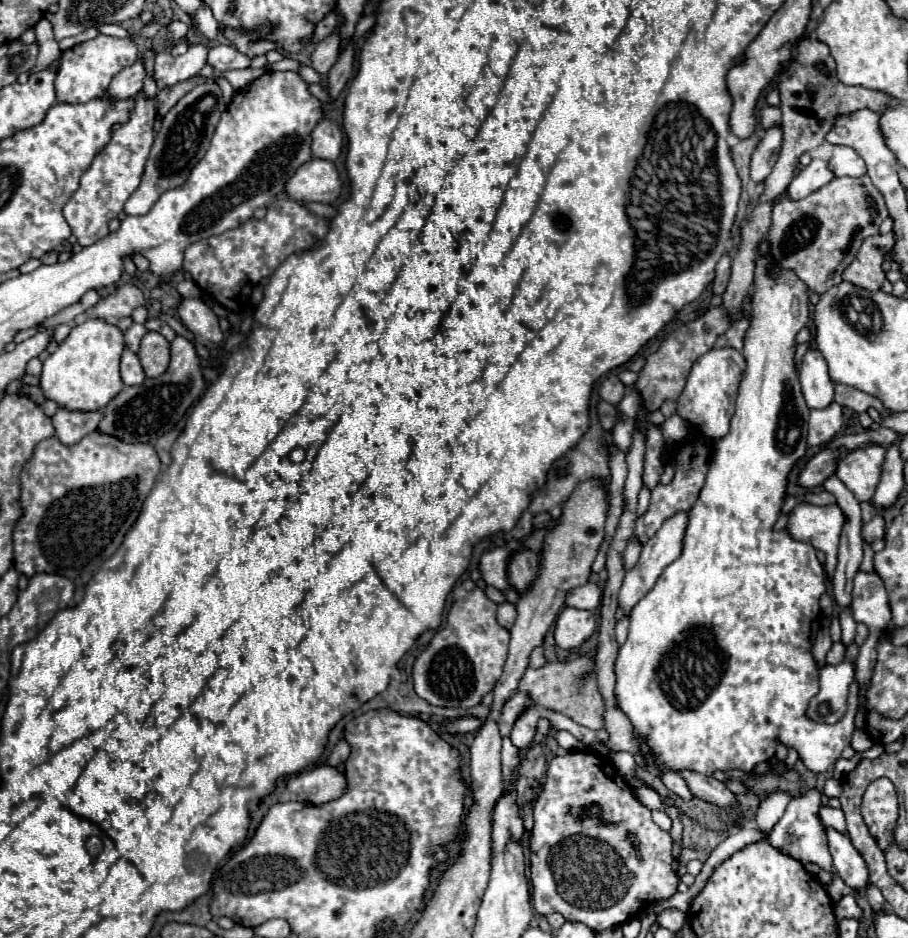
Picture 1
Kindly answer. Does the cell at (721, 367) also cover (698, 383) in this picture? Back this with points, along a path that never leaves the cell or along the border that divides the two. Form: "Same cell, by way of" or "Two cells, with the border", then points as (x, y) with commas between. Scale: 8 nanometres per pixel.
Same cell, by way of (707, 369)

